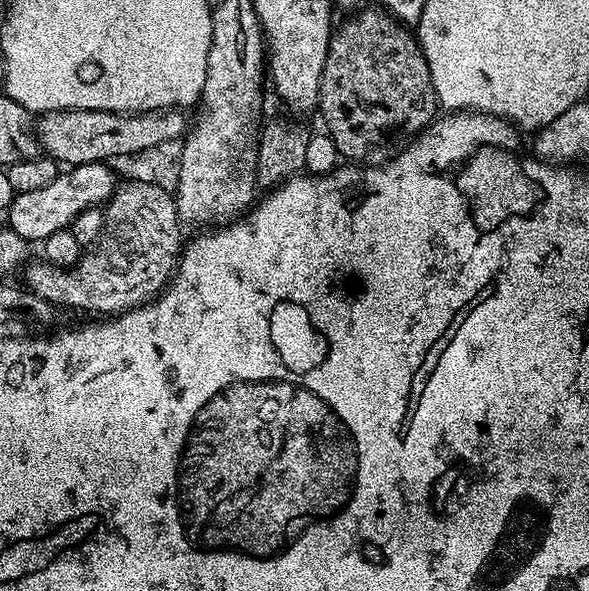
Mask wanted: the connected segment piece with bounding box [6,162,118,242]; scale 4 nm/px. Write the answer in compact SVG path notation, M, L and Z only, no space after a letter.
M107 163L73 164L67 170L57 171L56 177L38 190L17 192L6 209L7 227L24 240L43 242L63 228L68 228L87 208L100 208L118 187L118 179Z

